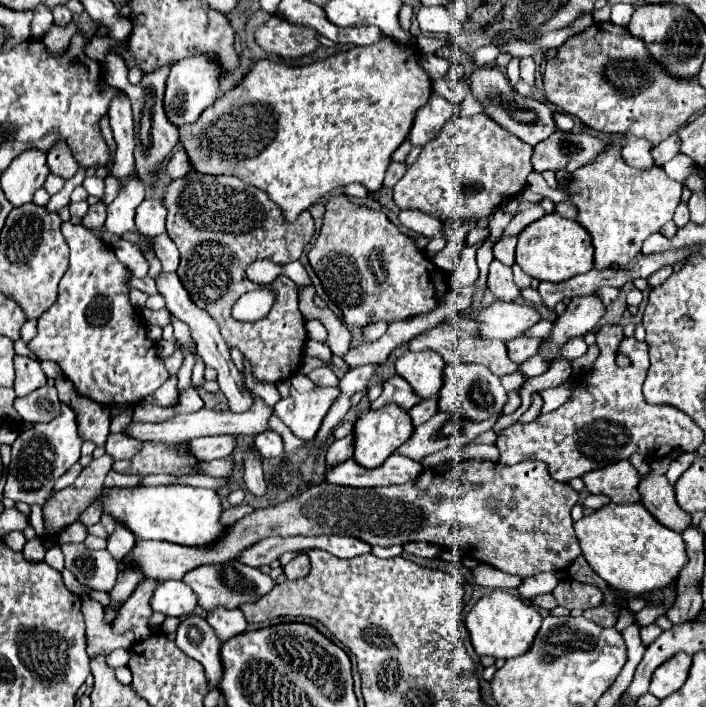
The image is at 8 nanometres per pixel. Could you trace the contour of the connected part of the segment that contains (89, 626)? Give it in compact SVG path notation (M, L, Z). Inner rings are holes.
M89 595L82 597L81 612L86 623L89 658L95 658L97 654L103 654L103 652L109 654L117 648L131 648L131 644L135 644L135 634L132 631L115 634L111 630L111 624L104 620L102 605Z

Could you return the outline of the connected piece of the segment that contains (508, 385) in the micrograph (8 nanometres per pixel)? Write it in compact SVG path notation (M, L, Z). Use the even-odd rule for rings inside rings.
M509 374L509 376L503 376L501 378L501 384L503 384L503 388L507 390L507 392L511 392L511 390L517 390L517 388L521 388L521 384L525 382L525 376L523 374Z

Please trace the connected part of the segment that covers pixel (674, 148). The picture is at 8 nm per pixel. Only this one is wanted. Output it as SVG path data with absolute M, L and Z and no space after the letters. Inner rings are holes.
M677 134L663 140L659 146L653 148L653 160L655 160L657 166L663 166L665 162L669 162L677 154L679 154L679 138L677 138Z

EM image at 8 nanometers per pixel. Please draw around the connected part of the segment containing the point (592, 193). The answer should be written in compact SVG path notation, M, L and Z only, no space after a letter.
M609 146L599 154L595 162L573 172L573 182L561 186L557 180L549 180L553 188L569 192L569 200L577 206L577 222L591 234L595 246L595 268L605 270L613 264L629 264L639 252L647 236L659 232L659 228L673 218L679 204L683 186L671 180L661 168L637 170L623 162L619 146Z

